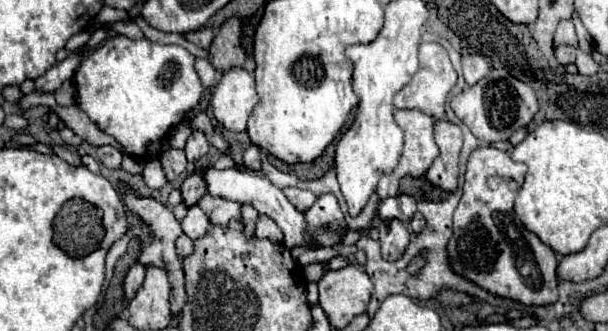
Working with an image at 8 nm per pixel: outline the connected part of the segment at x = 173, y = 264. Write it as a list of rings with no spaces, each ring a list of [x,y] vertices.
[[[127,191],[127,193],[125,193],[125,205],[127,205],[135,215],[139,215],[139,217],[151,227],[153,239],[151,239],[149,247],[145,247],[145,249],[141,251],[139,263],[141,263],[141,265],[155,265],[155,267],[165,269],[165,273],[169,275],[171,287],[173,287],[173,289],[171,289],[171,313],[177,315],[177,313],[181,313],[181,309],[183,309],[183,305],[185,305],[185,299],[187,299],[187,295],[185,295],[185,279],[183,279],[181,259],[179,259],[179,255],[175,253],[175,239],[183,233],[183,229],[181,229],[179,221],[175,219],[173,211],[167,209],[165,205],[161,205],[157,199],[137,197],[137,195],[133,195],[131,191]]]

